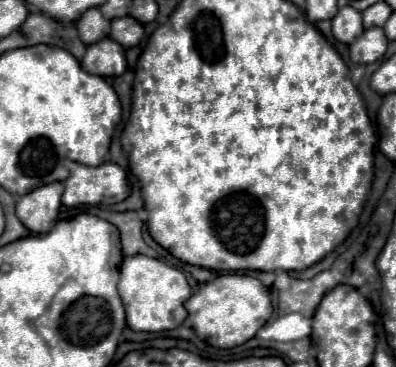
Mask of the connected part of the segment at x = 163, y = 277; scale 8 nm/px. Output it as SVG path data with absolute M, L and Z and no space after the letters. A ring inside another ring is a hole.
M146 255L124 257L124 263L120 267L118 293L126 307L126 321L132 331L158 333L158 331L176 329L178 325L182 325L182 321L188 315L184 303L190 297L190 285L184 273L176 267L170 267Z

